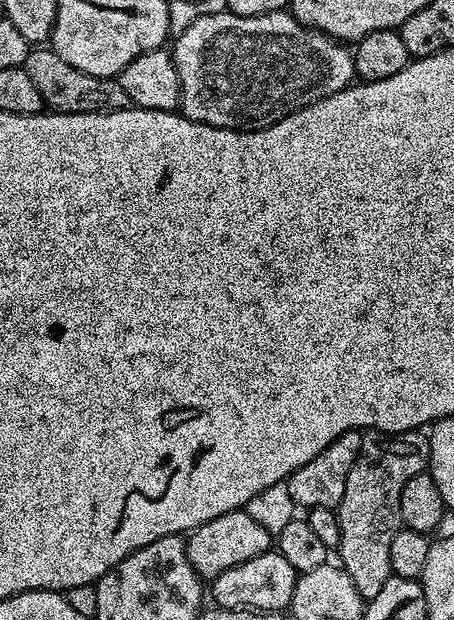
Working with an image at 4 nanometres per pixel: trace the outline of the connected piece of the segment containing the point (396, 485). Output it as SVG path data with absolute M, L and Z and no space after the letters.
M365 432L362 436L362 447L354 467L350 467L350 475L346 475L346 495L342 495L338 506L340 515L340 547L339 564L353 580L358 595L363 599L371 599L386 587L388 578L393 576L390 567L390 542L402 524L399 513L402 489L414 475L425 472L430 459L430 443L423 432L411 433L377 433Z

